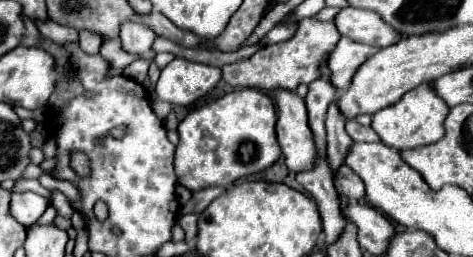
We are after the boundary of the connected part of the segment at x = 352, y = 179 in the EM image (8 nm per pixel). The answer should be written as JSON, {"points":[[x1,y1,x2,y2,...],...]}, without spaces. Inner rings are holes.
{"points":[[348,165,340,167,340,171,338,171,334,183,338,185,336,189,338,189,340,193,344,193,350,203,356,203,356,201,360,201,360,199,366,195,366,187,362,185,362,179,360,179]]}

